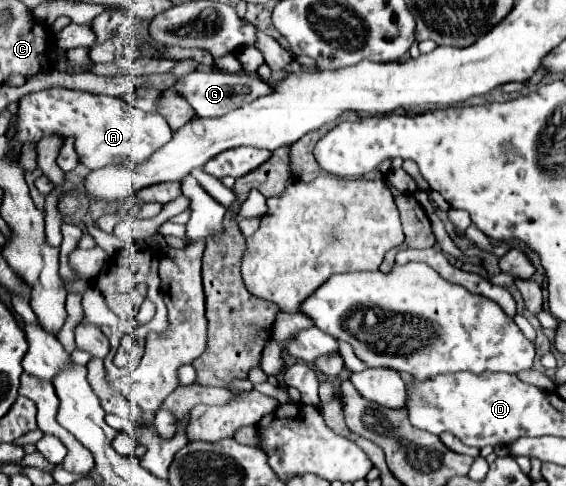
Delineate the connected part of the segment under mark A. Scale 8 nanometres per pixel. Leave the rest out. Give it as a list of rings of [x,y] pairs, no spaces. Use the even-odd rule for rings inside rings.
[[[52,87],[46,91],[24,95],[18,103],[18,135],[20,143],[38,143],[44,135],[76,137],[76,153],[90,169],[108,165],[142,165],[162,145],[172,139],[172,131],[158,113],[144,113],[128,105],[120,97],[94,95],[86,91]]]

